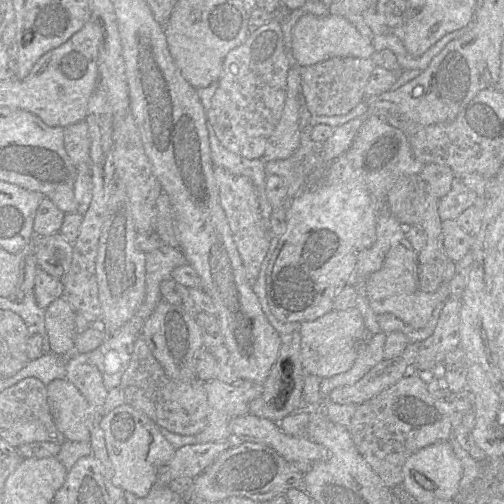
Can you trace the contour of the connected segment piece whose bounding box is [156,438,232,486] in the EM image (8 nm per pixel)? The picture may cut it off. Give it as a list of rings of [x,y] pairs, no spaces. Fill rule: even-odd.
[[[232,438],[184,445],[176,449],[174,456],[159,469],[156,482],[169,486],[173,479],[181,476],[195,478],[231,446]]]

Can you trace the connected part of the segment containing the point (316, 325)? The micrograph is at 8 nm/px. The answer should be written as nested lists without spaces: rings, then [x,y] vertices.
[[[356,308],[332,309],[315,320],[301,322],[299,332],[303,370],[307,375],[322,379],[350,370],[358,356],[358,345],[369,338],[363,318]]]

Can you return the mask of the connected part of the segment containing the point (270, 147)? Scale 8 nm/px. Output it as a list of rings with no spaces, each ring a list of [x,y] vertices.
[[[290,67],[287,74],[286,97],[281,117],[270,135],[262,159],[282,160],[291,157],[300,144],[299,127],[301,71]]]

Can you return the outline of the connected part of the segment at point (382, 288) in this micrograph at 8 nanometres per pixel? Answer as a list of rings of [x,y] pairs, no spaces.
[[[403,245],[392,247],[385,256],[383,264],[378,271],[371,273],[364,281],[364,290],[369,305],[376,315],[389,313],[406,323],[407,325],[419,329],[424,327],[429,321],[434,308],[445,302],[450,297],[448,282],[442,282],[434,292],[423,292],[418,289],[417,283],[417,261],[418,252]]]

